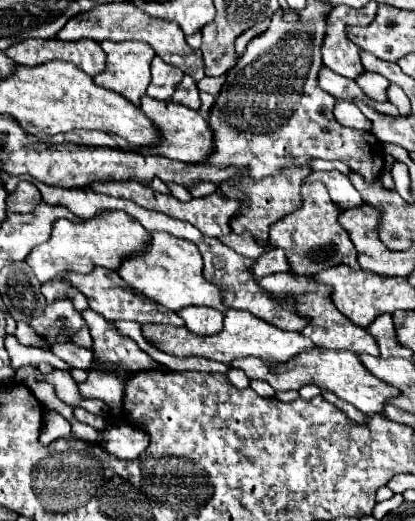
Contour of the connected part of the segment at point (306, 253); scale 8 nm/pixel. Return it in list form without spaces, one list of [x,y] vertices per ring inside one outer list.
[[[319,181],[315,183],[305,183],[303,185],[303,203],[295,213],[289,213],[281,221],[271,225],[271,237],[269,241],[275,247],[281,247],[287,255],[289,265],[297,275],[313,275],[319,273],[327,267],[335,265],[349,265],[351,269],[359,269],[357,263],[357,251],[349,239],[349,233],[341,227],[339,217],[345,209],[335,205],[327,193],[327,187]]]

